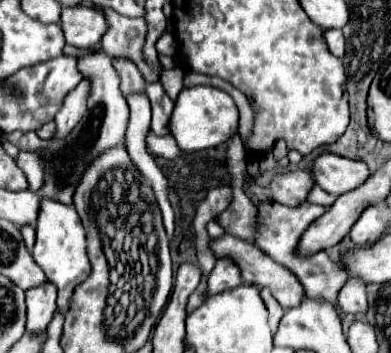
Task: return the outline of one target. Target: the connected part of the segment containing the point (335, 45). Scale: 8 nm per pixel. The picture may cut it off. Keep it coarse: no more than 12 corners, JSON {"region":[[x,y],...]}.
{"region":[[325,30],[325,40],[335,56],[345,54],[341,30]]}

